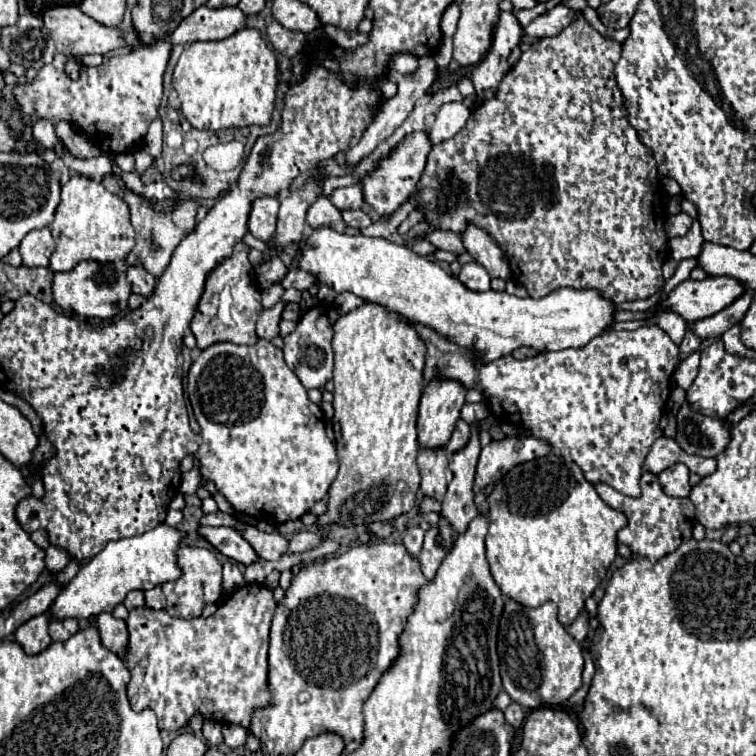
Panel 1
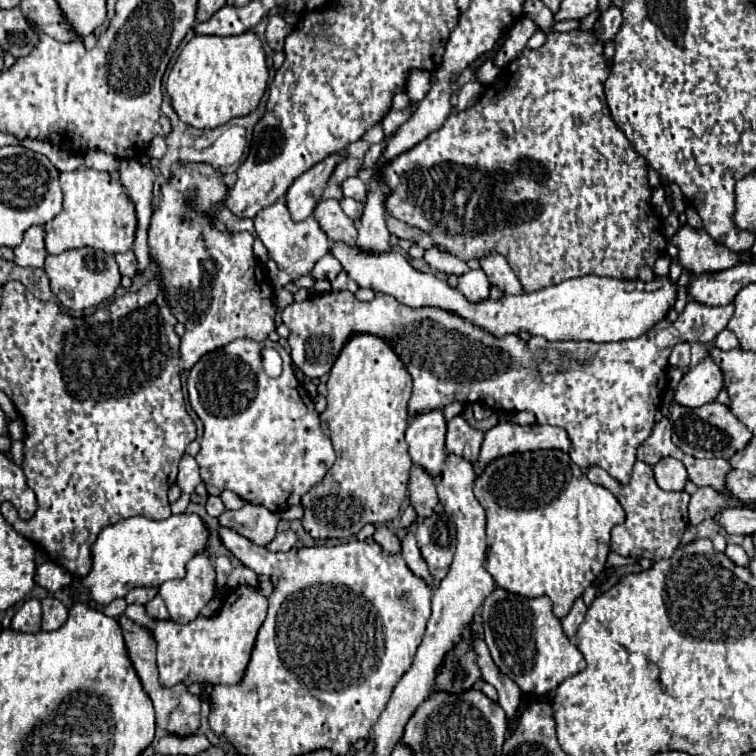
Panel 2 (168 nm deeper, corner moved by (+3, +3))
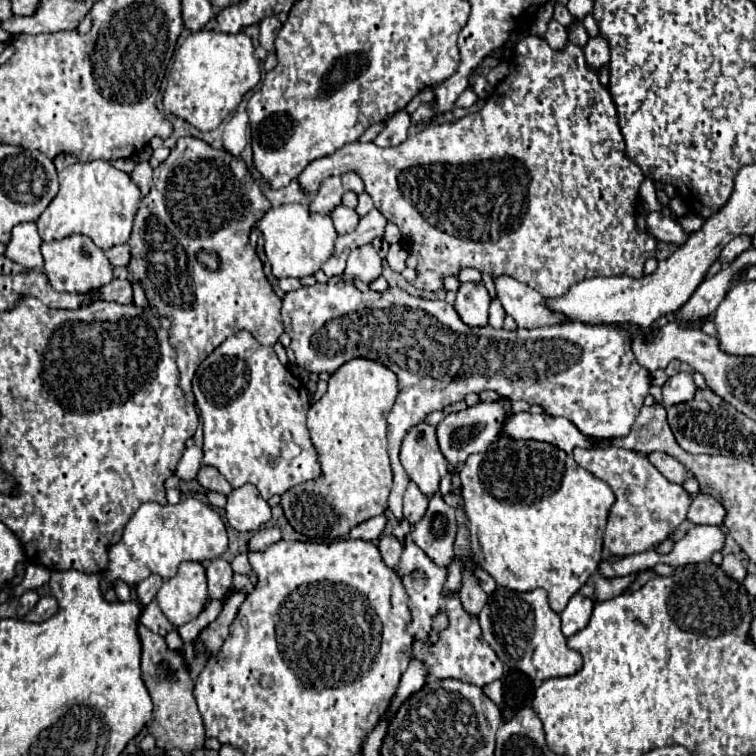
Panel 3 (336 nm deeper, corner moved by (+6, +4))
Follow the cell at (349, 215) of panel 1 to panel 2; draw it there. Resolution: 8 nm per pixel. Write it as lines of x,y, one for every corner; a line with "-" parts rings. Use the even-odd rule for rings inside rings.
342,199
342,201
340,201
340,205
342,205
344,213
346,213
352,221
356,221
356,219
360,219
360,217
362,217
364,203
360,203
360,201
356,201
356,199

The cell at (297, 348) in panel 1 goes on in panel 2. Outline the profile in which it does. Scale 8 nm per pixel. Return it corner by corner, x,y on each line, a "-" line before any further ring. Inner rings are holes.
350,291
342,293
324,293
311,295
302,303
292,303
284,309
282,321
290,329
290,349
294,365
310,379
322,377
330,371
336,361
342,345
352,333
372,333
388,339
394,345
394,351
404,361
408,373
414,379
412,399
408,401
410,415
442,409
452,401
468,401
476,403
478,399
496,411
530,411
536,415
540,425
556,425
564,427
568,439
572,443
570,457
584,471
592,465
602,467
614,477
618,483
626,485
632,475
632,467
636,463
638,447
652,435
656,405
662,403
662,391
666,387
666,369
672,347
678,341
714,341
716,335
726,329
730,317
734,315
734,305
708,307
696,301
688,301
686,309
678,315
674,323
662,319
652,329
636,339
616,341
616,343
548,343
546,339
532,337
524,343
516,335
506,335
504,339
496,339
478,327
472,327
466,319
456,315
448,315
448,311
436,311
434,307
404,307
392,299
392,295
376,295
376,299
362,303
356,301

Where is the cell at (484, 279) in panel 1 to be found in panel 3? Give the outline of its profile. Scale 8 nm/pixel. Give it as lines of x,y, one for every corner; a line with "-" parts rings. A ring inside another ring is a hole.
467,282
459,288
457,300
455,300
455,310
459,318
471,326
471,328
481,328
487,326
487,312
489,312
489,294
483,282
473,284

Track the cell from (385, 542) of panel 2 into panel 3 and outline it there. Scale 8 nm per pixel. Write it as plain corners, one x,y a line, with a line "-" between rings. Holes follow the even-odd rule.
381,536
379,538
379,552
383,556
383,562
391,568
391,570
399,570
399,556
401,556
401,544
397,538
393,536

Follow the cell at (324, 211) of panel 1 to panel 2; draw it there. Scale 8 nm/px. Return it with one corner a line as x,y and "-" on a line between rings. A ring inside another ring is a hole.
322,199
314,209
314,219
320,223
320,229
328,235
328,239
344,239
346,243
356,243
356,227
352,219
344,215
340,203
336,199

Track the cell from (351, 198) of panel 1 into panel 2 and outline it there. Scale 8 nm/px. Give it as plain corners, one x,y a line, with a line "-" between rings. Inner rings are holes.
350,177
350,179
346,179
342,183
342,193
344,193
344,197
352,197
356,201
366,201
368,189
358,177

